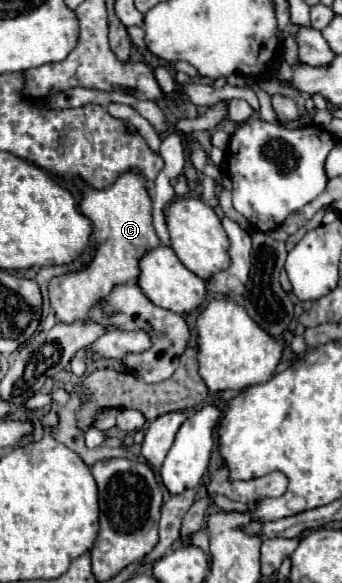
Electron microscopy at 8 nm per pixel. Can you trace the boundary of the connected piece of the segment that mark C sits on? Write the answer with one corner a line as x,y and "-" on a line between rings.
136,170
122,172
116,182
104,190
86,186
78,210
94,226
92,240
96,244
96,252
86,268
50,280
50,304
60,322
88,322
90,308
108,296
114,286
136,282
138,260
146,250
160,246
152,226
152,198
146,188
146,178

